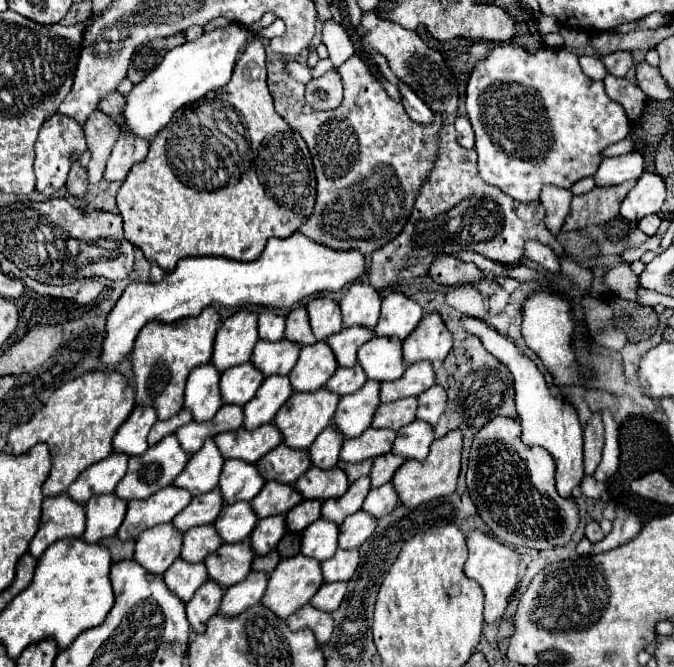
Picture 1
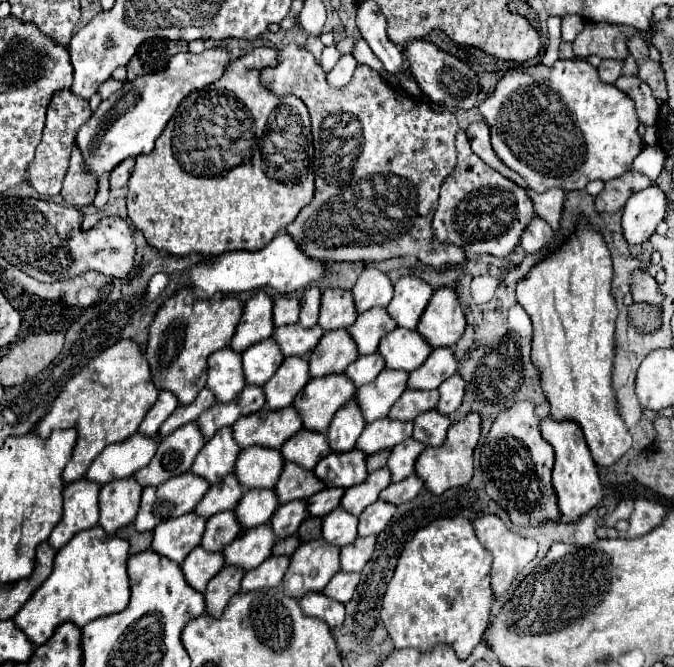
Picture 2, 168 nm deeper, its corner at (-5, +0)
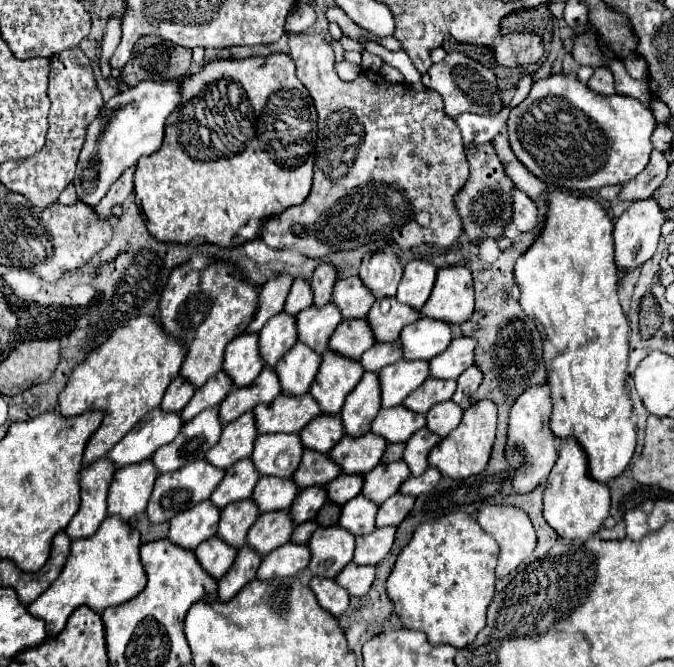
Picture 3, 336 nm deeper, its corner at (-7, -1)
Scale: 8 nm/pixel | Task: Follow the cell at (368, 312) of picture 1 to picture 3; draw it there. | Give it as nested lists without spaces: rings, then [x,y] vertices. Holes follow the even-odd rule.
[[[390,247],[380,253],[368,255],[362,261],[360,279],[376,299],[394,297],[400,277],[402,277],[402,265]]]

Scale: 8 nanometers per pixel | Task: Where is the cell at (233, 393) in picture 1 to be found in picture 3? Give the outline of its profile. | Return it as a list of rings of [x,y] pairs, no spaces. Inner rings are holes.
[[[284,311],[272,317],[258,333],[258,349],[264,367],[274,369],[296,341],[296,319],[292,315],[284,315]]]

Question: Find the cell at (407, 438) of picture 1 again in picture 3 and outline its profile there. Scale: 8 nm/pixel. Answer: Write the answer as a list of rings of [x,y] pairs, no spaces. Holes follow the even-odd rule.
[[[452,401],[438,403],[428,411],[428,425],[426,427],[428,427],[428,431],[432,431],[440,439],[444,439],[450,435],[450,431],[454,431],[458,427],[462,413],[464,413],[464,409]]]

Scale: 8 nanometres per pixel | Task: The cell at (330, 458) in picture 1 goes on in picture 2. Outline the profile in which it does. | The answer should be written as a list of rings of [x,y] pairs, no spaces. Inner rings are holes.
[[[354,398],[342,406],[342,410],[338,410],[338,414],[334,416],[326,436],[330,442],[330,448],[334,452],[348,452],[356,446],[358,436],[362,434],[366,426],[366,420],[362,418],[362,412],[358,410],[358,402],[354,402]]]

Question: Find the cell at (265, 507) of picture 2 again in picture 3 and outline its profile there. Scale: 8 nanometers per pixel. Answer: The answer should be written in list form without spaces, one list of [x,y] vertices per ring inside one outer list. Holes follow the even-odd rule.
[[[260,477],[254,487],[252,501],[256,503],[260,513],[270,511],[284,511],[292,505],[298,487],[290,479],[276,479],[276,477]]]

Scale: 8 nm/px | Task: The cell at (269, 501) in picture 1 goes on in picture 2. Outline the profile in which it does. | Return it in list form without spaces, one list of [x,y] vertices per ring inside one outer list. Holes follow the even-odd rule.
[[[286,462],[286,464],[284,464],[284,470],[282,470],[282,474],[280,474],[280,480],[278,480],[278,484],[276,484],[276,494],[278,494],[278,498],[280,498],[280,504],[286,504],[286,502],[290,502],[290,500],[310,498],[312,494],[320,492],[322,488],[326,488],[326,486],[322,486],[322,480],[320,480],[320,478],[314,478],[314,472],[312,472],[312,470],[302,470],[300,466],[290,466],[290,464]]]

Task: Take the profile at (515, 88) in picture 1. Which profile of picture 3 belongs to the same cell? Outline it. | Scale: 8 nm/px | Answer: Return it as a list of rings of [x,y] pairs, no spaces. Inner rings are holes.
[[[558,73],[534,81],[530,95],[520,105],[510,109],[506,127],[512,153],[540,181],[566,191],[596,191],[604,185],[622,185],[644,171],[652,151],[650,135],[656,121],[652,111],[632,97],[596,95],[576,75]]]

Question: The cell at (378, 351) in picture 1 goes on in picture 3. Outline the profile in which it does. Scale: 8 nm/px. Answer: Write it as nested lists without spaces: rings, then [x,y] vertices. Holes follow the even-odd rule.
[[[422,317],[416,323],[410,323],[408,327],[404,327],[398,341],[404,351],[406,361],[430,361],[432,357],[436,357],[438,353],[442,353],[448,347],[450,339],[452,339],[452,327],[448,327],[446,323],[436,323],[436,319]]]

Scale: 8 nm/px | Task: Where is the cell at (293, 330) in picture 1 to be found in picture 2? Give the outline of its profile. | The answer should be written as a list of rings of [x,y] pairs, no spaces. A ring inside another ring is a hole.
[[[312,286],[312,288],[306,288],[304,296],[302,296],[302,310],[300,310],[300,324],[310,328],[318,322],[318,312],[320,312],[320,296],[322,296],[322,290],[318,286]]]

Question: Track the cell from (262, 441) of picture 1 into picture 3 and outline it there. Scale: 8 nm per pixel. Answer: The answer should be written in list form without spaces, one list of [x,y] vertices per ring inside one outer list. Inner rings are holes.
[[[306,393],[300,399],[278,395],[270,405],[254,407],[258,435],[264,433],[300,433],[314,417],[320,415],[314,399]]]

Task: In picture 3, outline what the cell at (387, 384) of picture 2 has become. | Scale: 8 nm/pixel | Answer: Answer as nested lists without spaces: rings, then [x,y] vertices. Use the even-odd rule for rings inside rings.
[[[404,359],[384,367],[380,371],[380,397],[382,407],[396,407],[402,405],[402,401],[418,389],[428,377],[428,363],[408,363]]]

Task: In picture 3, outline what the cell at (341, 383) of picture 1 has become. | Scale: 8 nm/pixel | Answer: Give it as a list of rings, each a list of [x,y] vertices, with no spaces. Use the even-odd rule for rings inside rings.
[[[376,343],[374,347],[370,347],[362,359],[360,365],[364,367],[364,371],[368,373],[378,373],[382,367],[396,363],[398,359],[402,359],[400,355],[400,345],[398,343]]]

